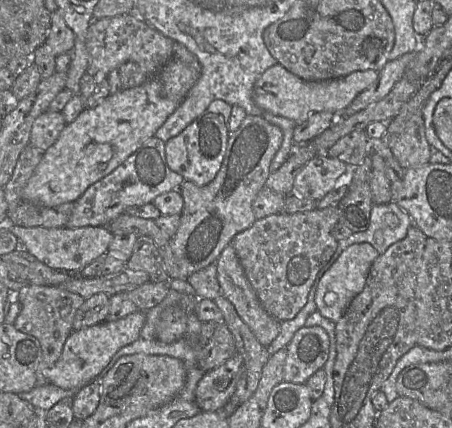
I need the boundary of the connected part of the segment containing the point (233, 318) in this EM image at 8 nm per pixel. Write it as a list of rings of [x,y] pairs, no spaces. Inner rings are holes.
[[[221,295],[213,301],[221,310],[223,322],[234,337],[237,354],[243,358],[242,374],[237,382],[236,392],[230,400],[235,401],[237,409],[255,393],[270,352],[259,343],[227,298]]]

